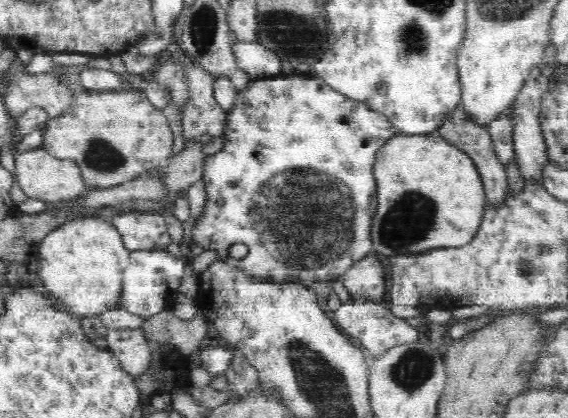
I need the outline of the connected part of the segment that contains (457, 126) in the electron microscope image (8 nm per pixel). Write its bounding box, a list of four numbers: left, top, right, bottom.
[437,106,508,210]

